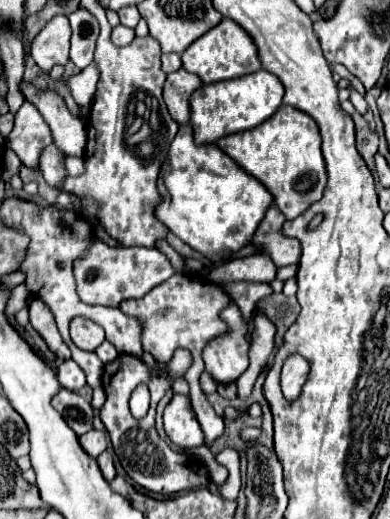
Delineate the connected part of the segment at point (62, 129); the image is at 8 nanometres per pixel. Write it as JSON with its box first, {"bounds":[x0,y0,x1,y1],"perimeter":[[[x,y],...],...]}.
{"bounds":[20,82,86,156],"perimeter":[[[20,82],[20,90],[26,96],[26,100],[32,102],[48,122],[54,136],[54,144],[66,156],[82,156],[86,146],[84,120],[72,116],[64,100],[54,90],[38,90],[30,82]]]}

